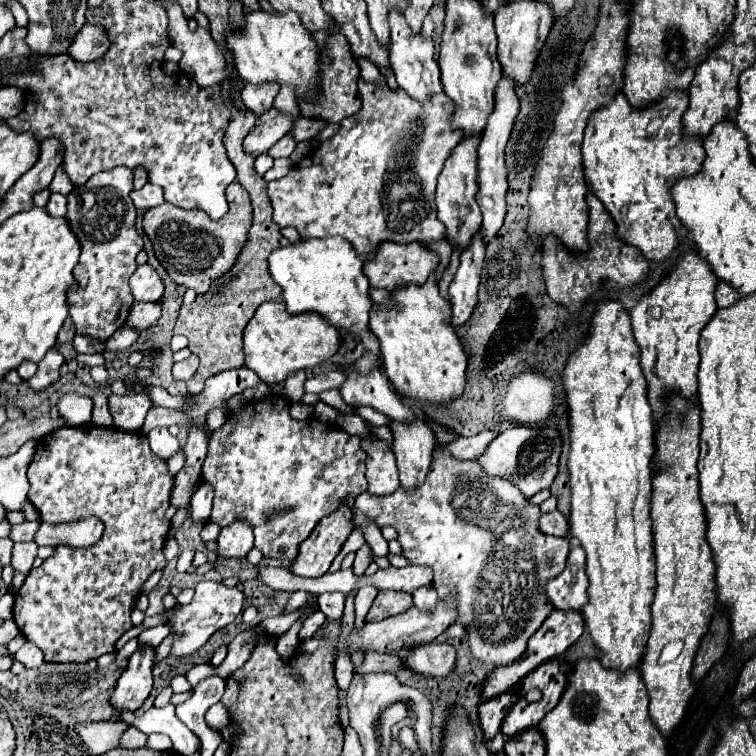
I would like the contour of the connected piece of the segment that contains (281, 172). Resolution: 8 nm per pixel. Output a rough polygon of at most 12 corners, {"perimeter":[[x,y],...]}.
{"perimeter":[[288,158],[276,160],[264,174],[264,180],[276,180],[290,172]]}

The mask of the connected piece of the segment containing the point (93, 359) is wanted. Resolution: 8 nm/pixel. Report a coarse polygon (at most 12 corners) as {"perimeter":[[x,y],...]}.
{"perimeter":[[78,354],[80,366],[104,366],[102,354]]}

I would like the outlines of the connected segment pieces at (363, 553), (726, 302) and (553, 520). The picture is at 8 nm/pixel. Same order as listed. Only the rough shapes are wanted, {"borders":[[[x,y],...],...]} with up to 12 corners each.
{"borders":[[[367,543],[356,552],[353,572],[364,575],[373,552]],[[720,280],[716,286],[718,308],[740,298],[732,284]],[[560,510],[540,516],[540,530],[552,536],[568,534],[568,520]]]}

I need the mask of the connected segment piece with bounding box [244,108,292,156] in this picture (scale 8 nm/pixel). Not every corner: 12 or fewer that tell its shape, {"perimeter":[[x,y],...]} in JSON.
{"perimeter":[[276,108],[258,116],[244,140],[252,156],[268,152],[292,120]]}

